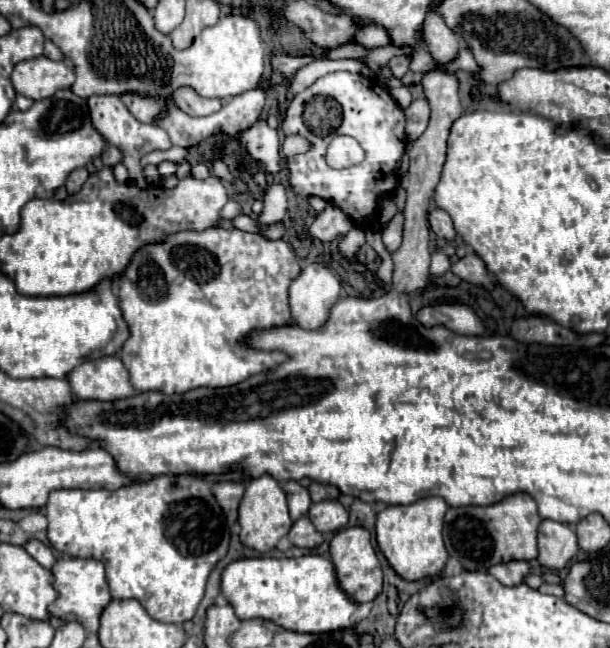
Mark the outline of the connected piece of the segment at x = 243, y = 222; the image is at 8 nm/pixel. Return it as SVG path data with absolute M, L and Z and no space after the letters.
M239 215L239 217L235 217L233 219L233 225L237 227L237 229L241 229L241 231L247 231L247 233L263 233L261 229L261 225L257 223L257 219L253 219L253 217L249 217L249 215Z

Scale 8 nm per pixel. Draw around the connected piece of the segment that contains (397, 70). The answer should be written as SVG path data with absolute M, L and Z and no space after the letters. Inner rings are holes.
M397 55L397 57L393 57L389 61L389 69L391 69L397 79L401 79L409 71L409 63L411 63L409 55Z

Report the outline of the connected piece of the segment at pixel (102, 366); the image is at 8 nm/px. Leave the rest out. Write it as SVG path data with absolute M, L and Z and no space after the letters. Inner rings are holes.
M119 357L85 361L85 365L69 373L67 381L79 401L115 401L137 395L129 381L129 371Z

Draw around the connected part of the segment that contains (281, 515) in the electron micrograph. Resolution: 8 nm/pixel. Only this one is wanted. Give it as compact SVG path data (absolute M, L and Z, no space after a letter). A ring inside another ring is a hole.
M261 475L259 479L253 479L247 485L239 509L239 525L241 525L241 535L239 535L241 543L259 553L269 553L271 549L275 549L279 539L289 533L289 529L293 527L293 519L289 517L285 493L273 477Z

